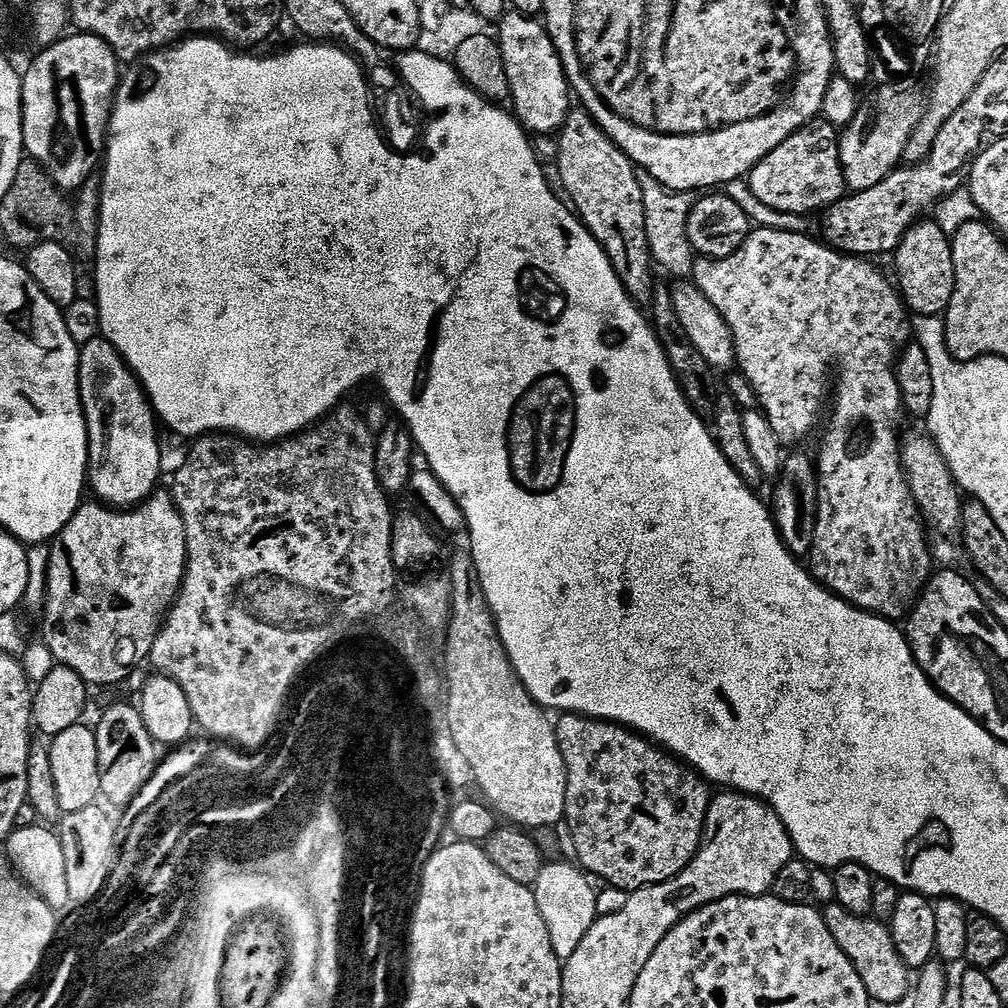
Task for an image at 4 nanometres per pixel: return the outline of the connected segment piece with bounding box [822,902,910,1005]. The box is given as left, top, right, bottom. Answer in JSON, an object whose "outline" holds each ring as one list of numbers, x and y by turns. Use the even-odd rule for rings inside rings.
{"outline":[[833,902,823,909,822,915,826,926,830,930,830,934,834,934,834,940,838,942,838,946,842,946,842,950,852,960,852,965,858,970,858,974,862,978,862,982,866,986,869,997,877,1005,880,1004,896,1004,904,995,909,995,910,980,908,984,908,975,910,969,896,950,896,943,892,941,891,931,879,919,869,918,868,916,855,916,850,913,840,903]]}

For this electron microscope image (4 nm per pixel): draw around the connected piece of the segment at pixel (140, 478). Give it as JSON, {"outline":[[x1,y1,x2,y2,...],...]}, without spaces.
{"outline":[[111,354,104,360,109,368,108,400,112,403,112,413,108,416,108,445,104,452,108,455,108,465,104,468,104,476,91,481,90,488,97,492,99,499,108,506,135,506,157,491,156,483,160,480,160,436,156,433,158,417,152,410,152,402,144,391,139,380,132,375,119,355]]}

